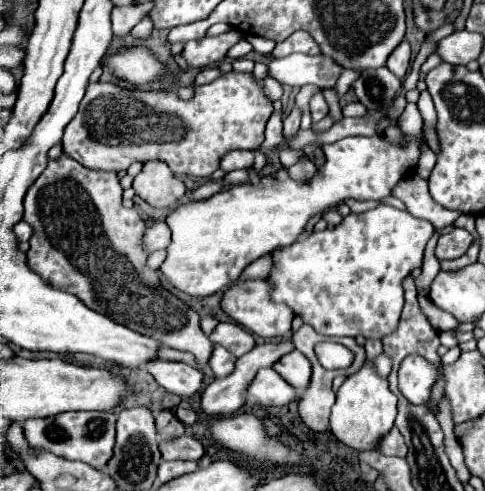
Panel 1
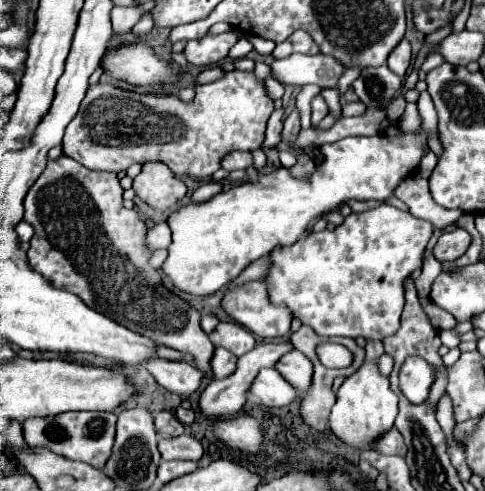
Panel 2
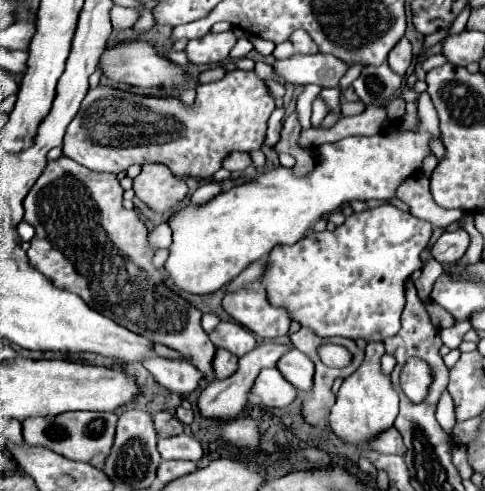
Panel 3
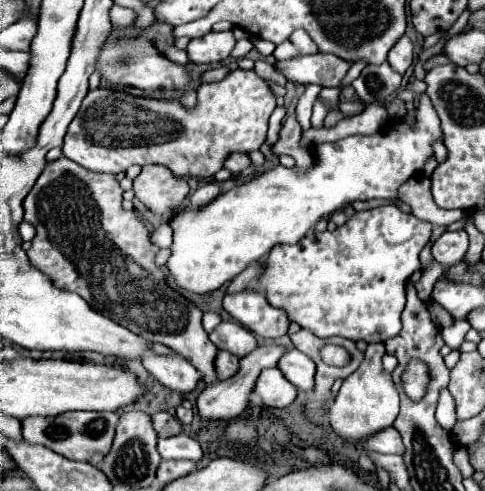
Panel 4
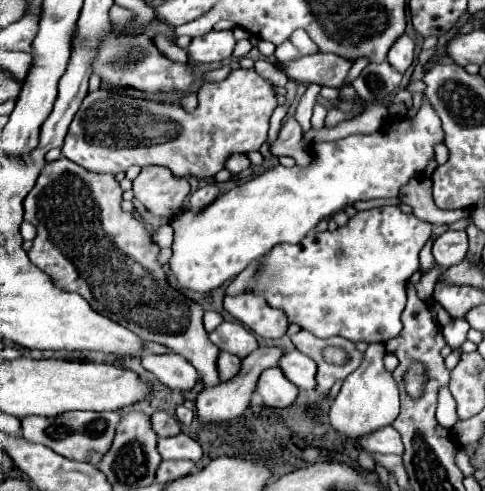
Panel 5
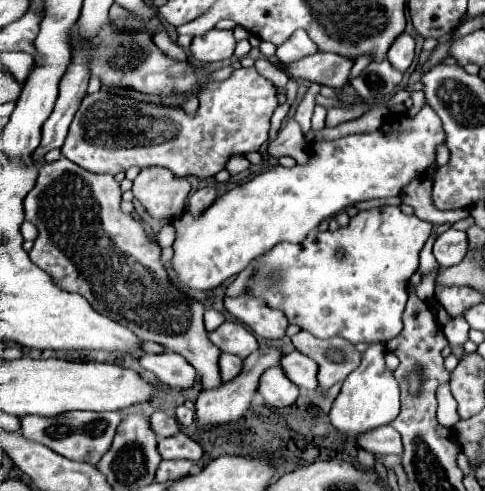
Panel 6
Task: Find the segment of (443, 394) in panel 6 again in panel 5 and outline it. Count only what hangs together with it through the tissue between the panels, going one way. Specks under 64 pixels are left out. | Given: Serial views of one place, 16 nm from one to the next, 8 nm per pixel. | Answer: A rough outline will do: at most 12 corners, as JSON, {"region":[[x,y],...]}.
{"region":[[448,386],[438,390],[436,418],[448,430],[458,422]]}

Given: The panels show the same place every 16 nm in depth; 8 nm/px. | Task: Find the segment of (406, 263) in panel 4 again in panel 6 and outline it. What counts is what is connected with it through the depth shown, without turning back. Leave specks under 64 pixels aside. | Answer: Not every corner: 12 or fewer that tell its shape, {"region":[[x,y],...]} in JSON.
{"region":[[358,212],[254,260],[316,338],[388,342],[432,226]]}

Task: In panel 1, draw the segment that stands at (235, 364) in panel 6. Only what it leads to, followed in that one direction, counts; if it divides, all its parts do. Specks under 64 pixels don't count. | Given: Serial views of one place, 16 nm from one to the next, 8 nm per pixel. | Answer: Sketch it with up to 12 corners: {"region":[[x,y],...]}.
{"region":[[214,346],[210,368],[216,378],[234,370],[236,356]]}

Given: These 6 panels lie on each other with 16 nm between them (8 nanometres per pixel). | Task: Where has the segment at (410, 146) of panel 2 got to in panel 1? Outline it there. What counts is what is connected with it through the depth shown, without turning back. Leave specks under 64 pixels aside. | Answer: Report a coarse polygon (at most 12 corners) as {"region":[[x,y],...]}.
{"region":[[422,136],[324,144],[312,180],[282,168],[178,206],[162,274],[210,296],[312,216],[382,200]]}

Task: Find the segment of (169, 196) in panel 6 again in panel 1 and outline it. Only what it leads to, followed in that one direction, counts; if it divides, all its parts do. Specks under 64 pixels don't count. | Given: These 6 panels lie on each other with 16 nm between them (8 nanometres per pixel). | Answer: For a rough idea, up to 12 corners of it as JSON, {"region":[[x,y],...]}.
{"region":[[164,162],[144,164],[134,190],[154,208],[170,208],[186,194]]}

